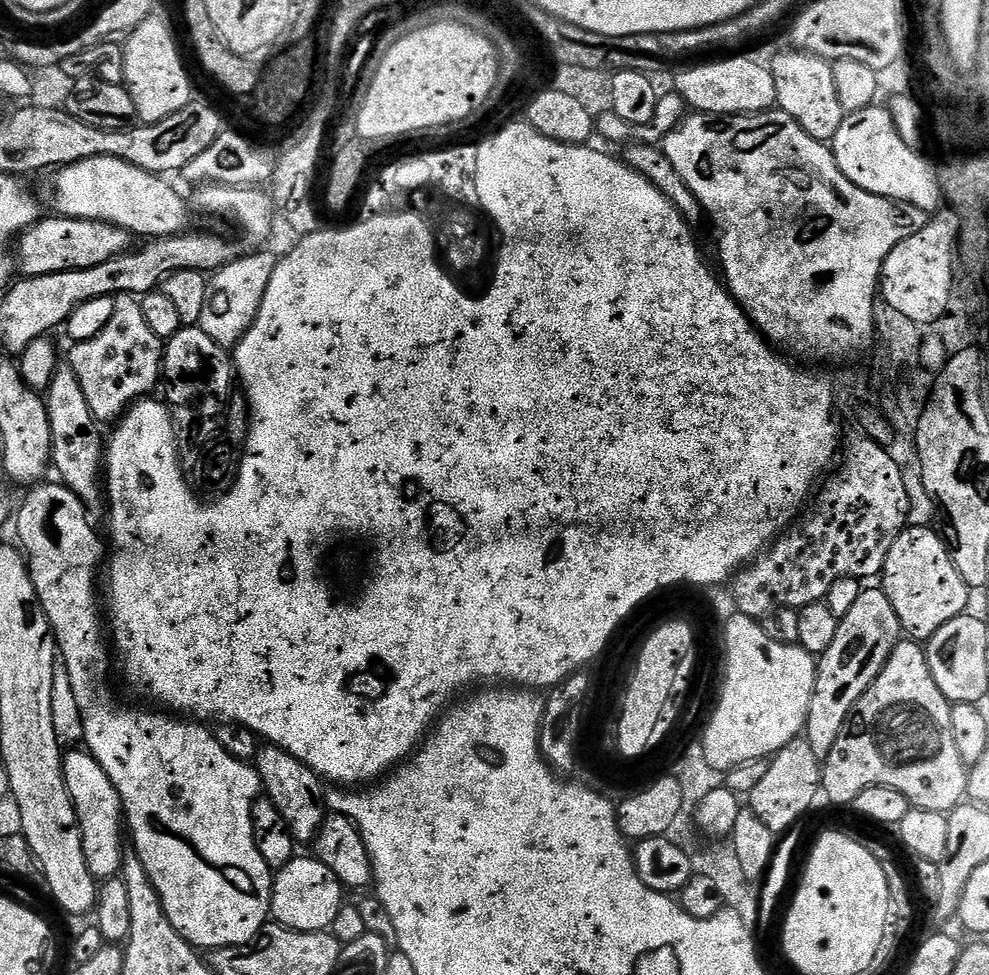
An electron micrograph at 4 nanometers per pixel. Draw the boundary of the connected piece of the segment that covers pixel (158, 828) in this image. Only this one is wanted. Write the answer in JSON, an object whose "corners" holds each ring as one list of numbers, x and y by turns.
{"corners":[[40,482,37,483,35,486,29,487,27,489,28,497,25,498,21,504,18,504,18,507,15,509,14,512,14,528,16,524,16,536,20,541,18,541,19,547,22,549,24,554,24,559,28,562,28,573,30,574,30,578,34,582,34,590,38,590,38,602,42,606,42,610,46,614,46,618,50,622,50,626,52,627,52,636,56,640,56,646,58,649,58,656,59,659,62,661,62,668,68,671,68,684,72,687,72,696,76,699,76,708,80,711,80,720,84,723,84,740,86,743,87,751,92,753,92,757,96,759,99,764,102,766,102,770,106,770,106,774,110,778,110,782,114,782,114,790,118,790,118,794,120,795,120,801,122,802,122,806,124,807,124,819,126,821,126,832,127,835,130,837,130,844,134,847,134,854,136,857,142,862,142,866,146,866,146,874,150,876,150,882,154,882,154,890,158,890,158,898,162,902,162,910,166,914,166,918,170,922,170,926,174,926,174,930,178,930,178,934,180,937,186,941,186,943,192,945,193,948,197,950,215,950,218,948,237,948,240,944,249,944,255,936,259,936,261,932,264,931,265,924,269,923,270,920,270,913,272,911,272,881,274,879,274,872,273,869,270,869,266,866,266,862,262,862,262,854,258,854,258,846,254,846,254,828,252,826,252,819,250,818,250,810,252,809,252,803,255,800,261,799,262,796,262,789,260,786,260,776,257,774,255,767,251,763,245,762,243,760,239,760,238,758,234,758,230,755,227,750,216,741,216,733,215,731,209,730,208,732,203,723,200,722,193,722,191,719,188,718,177,718,175,715,169,714,167,711,164,710,156,710,160,712,147,712,144,708,123,708,122,705,119,704,118,701,115,700,114,697,111,696,110,693,104,689,104,675,108,672,108,656,110,660,110,648,109,645,106,643,106,636,104,636,100,631,105,631,106,624,105,621,102,619,102,604,96,601,96,563,100,560,100,536,98,533,92,529,92,524,88,521,88,516,90,516,89,509,85,508,84,504,81,503,80,499,74,495,62,482,55,482,56,484,48,484,49,482]]}

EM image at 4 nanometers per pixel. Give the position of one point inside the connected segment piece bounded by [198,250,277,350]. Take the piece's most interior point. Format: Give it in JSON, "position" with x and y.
{"position":[234,295]}

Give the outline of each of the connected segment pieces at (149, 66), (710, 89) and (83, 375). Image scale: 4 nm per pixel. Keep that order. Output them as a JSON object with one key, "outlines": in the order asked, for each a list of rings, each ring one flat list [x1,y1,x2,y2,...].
{"outlines":[[[149,18,127,37,122,48,123,83,134,98,137,117,145,124,157,124,162,118,182,110,194,98,192,80,184,69,180,48,164,20]],[[736,56,733,60,716,60,713,64,700,64,697,68,688,68,676,76,674,90,684,100,689,109,710,116,749,116,755,112,770,112,776,108,776,91,771,67,759,64,756,60,747,60]],[[122,295,116,297,114,314,98,338,71,345,70,366,97,422,119,421,136,401,155,393,152,391,156,383,159,385,162,380,165,345,146,323,139,299]]]}

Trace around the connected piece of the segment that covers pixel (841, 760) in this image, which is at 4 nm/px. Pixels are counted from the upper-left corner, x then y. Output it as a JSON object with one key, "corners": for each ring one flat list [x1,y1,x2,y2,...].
{"corners":[[901,639,894,646,886,666,882,666,878,678,874,678,866,694,858,698,844,729,838,734,838,742,834,742,830,754,822,762,820,786,823,799,832,804,852,806,862,790,886,786,890,790,898,790,911,807,945,814,951,812,962,803,968,791,968,768,958,754,958,746,954,746,954,730,950,730,951,713,952,704,942,690,938,690,934,674,930,674,927,651,917,641]]}

